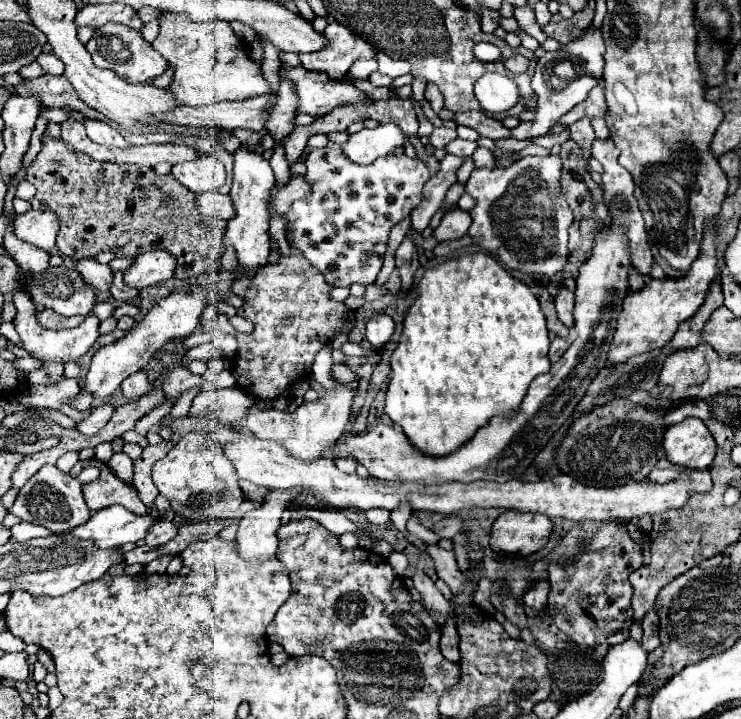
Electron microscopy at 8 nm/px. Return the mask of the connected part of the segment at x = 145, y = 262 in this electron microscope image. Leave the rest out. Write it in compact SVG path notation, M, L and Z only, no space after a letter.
M150 251L150 253L138 255L134 263L122 271L124 283L128 287L144 289L170 279L174 273L174 267L176 267L176 259L168 251Z

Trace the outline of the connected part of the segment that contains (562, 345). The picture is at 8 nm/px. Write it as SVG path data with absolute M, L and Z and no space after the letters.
M554 337L550 343L550 353L548 353L550 363L556 363L566 349L568 349L568 341L564 337Z

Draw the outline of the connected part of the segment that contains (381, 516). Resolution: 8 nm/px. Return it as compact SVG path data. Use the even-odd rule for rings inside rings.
M374 508L365 511L365 516L370 523L382 525L390 520L390 511L386 509Z

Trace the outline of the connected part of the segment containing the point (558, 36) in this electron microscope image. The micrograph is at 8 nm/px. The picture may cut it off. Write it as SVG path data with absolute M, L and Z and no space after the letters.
M584 7L580 13L574 13L574 17L570 19L564 19L562 15L552 15L550 23L544 27L544 33L566 45L574 39L580 39L580 35L590 27L592 19L594 19L592 7Z

